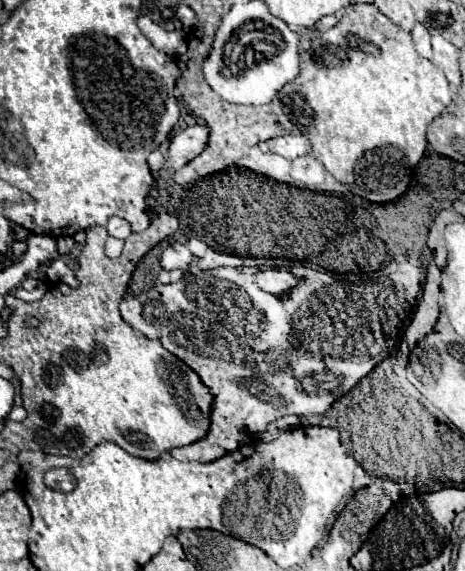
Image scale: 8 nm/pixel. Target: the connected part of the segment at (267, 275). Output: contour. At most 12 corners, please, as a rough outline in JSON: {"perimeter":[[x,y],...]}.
{"perimeter":[[260,271],[254,277],[274,295],[298,283],[292,273]]}

